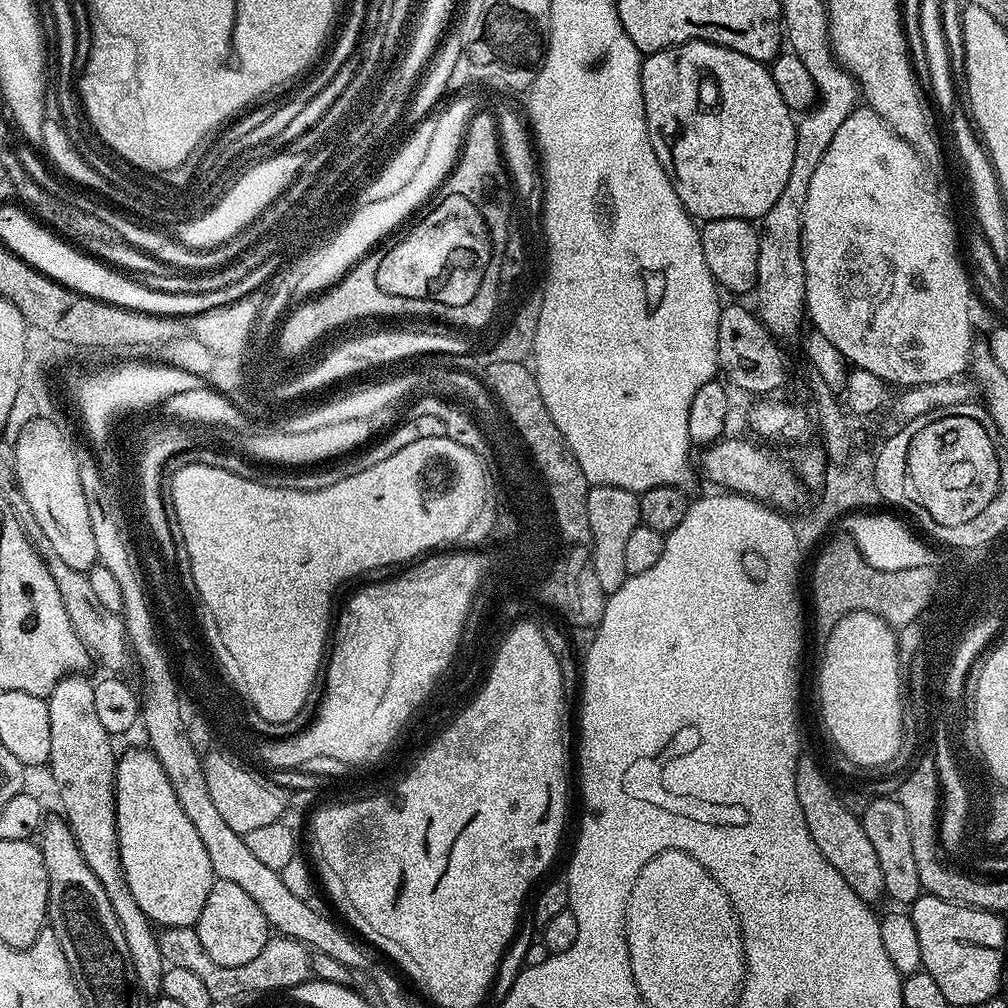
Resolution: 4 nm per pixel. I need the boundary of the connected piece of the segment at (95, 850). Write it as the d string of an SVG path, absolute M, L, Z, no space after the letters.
M69 674L62 677L46 697L50 710L50 758L47 767L52 768L52 780L56 783L56 792L64 807L63 819L68 821L86 864L102 882L103 890L110 899L110 906L118 917L130 952L137 988L143 995L152 998L161 993L161 980L166 965L161 958L154 926L135 901L129 883L126 882L125 871L122 870L116 822L118 752L117 749L112 749L114 738L98 719L92 686L93 681L87 680L84 674Z

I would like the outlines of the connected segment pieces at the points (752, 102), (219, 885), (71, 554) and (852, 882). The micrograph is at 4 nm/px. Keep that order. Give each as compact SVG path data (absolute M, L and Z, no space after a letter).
M689 40L688 43L678 44L675 48L663 48L660 52L645 55L642 60L640 81L646 110L646 126L650 134L650 146L654 146L654 154L658 154L658 162L662 162L666 174L672 180L674 190L684 209L700 222L722 218L738 218L756 222L763 218L770 210L770 206L778 202L778 194L782 194L782 189L790 179L790 165L794 163L794 146L796 145L797 121L794 119L792 109L786 106L782 94L778 94L778 86L774 82L771 71L761 61L746 58L746 54L738 54L734 50L711 44L705 40Z
M217 878L213 879L206 906L202 906L202 914L194 927L198 942L202 942L202 950L206 950L206 954L210 954L218 966L246 966L246 962L256 957L270 938L266 915L254 899L237 883Z
M36 419L14 436L16 483L28 504L31 519L38 522L40 536L48 539L47 547L74 570L87 573L97 563L96 539L92 533L89 499L80 481L81 461L76 461L72 444L51 419Z
M801 755L796 763L796 789L798 790L798 806L802 806L802 818L806 818L806 826L810 830L810 838L814 838L814 846L822 850L822 858L846 878L846 882L858 894L858 898L875 902L879 896L885 895L882 882L882 866L878 863L878 854L866 838L866 830L860 824L860 817L846 810L841 793L832 789L824 772L808 757Z

